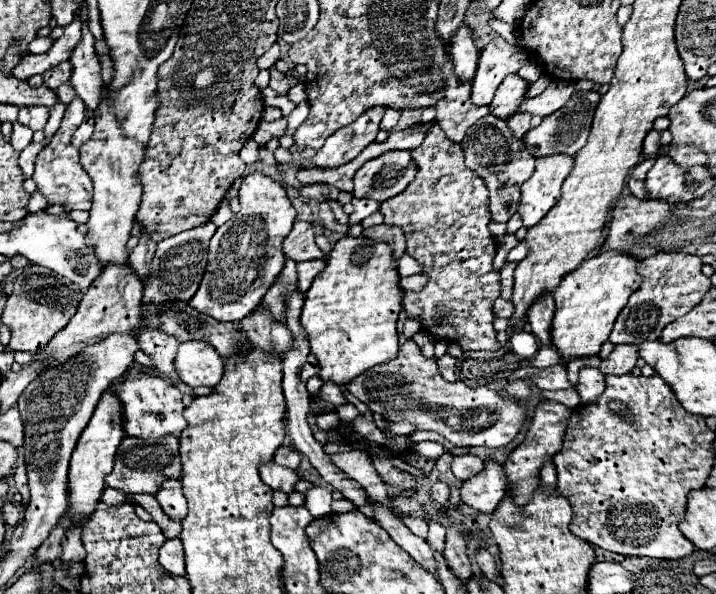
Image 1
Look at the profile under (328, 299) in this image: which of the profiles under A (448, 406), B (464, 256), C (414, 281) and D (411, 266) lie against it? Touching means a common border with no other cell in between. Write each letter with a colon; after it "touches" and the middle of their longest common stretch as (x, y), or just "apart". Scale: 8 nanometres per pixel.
A: touches (390, 359)
B: touches (402, 299)
C: touches (400, 285)
D: touches (397, 269)

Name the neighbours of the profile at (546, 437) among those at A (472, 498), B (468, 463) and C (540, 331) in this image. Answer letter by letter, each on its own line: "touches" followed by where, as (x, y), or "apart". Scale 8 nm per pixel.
A: touches (505, 474)
B: apart
C: apart

